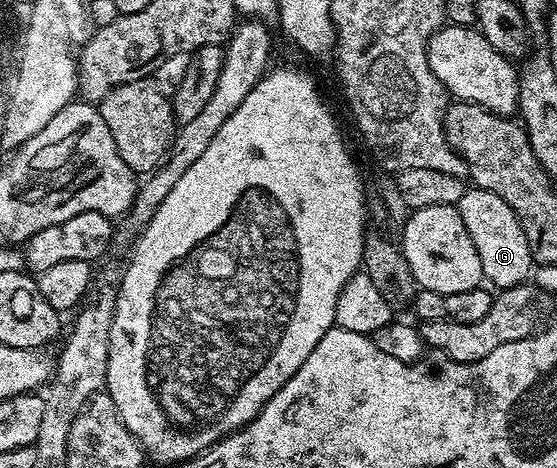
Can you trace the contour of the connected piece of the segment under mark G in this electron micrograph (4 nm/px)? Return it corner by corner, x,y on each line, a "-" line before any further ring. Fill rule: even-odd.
468,188
455,208
462,216
462,224
466,224
466,232
470,232
470,240
474,240
474,248
478,248
484,282
491,284
497,291
527,283
534,270
532,253
526,232
522,232
522,224
518,216
514,216
510,204
506,204
502,196
494,196
494,192

